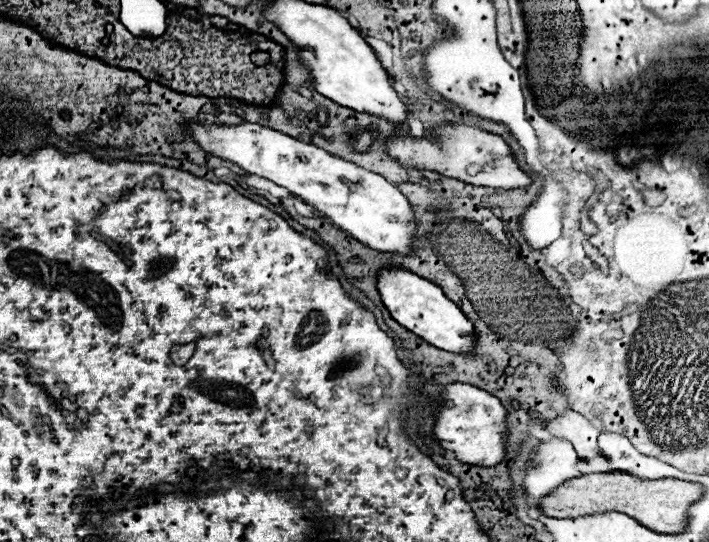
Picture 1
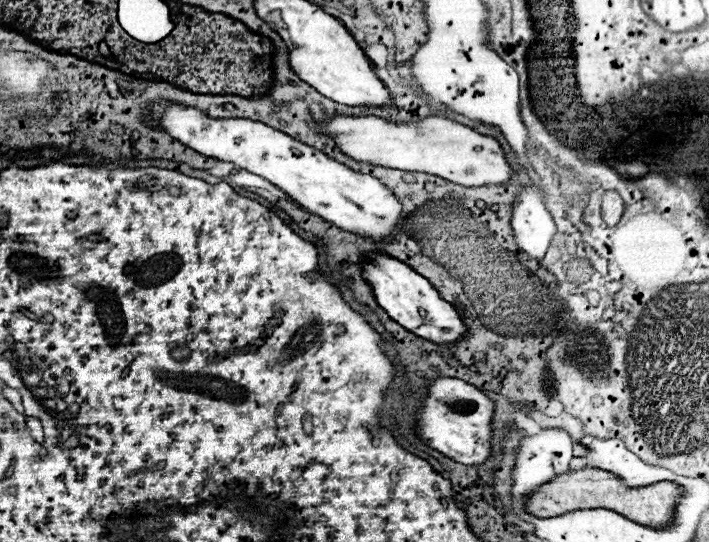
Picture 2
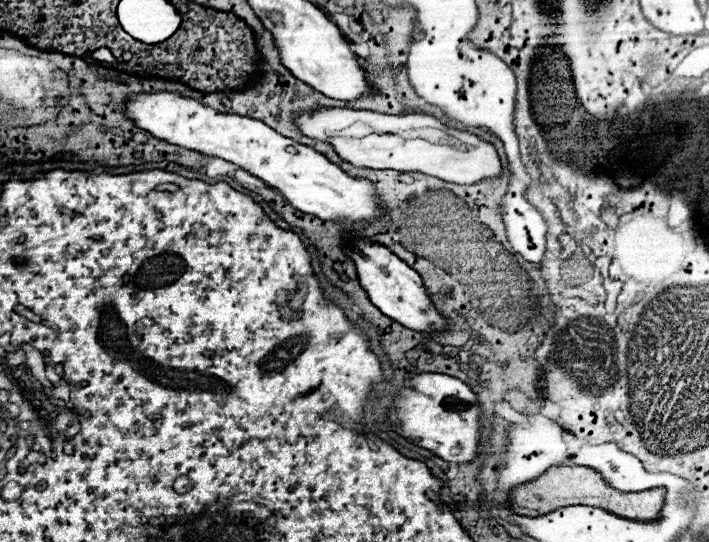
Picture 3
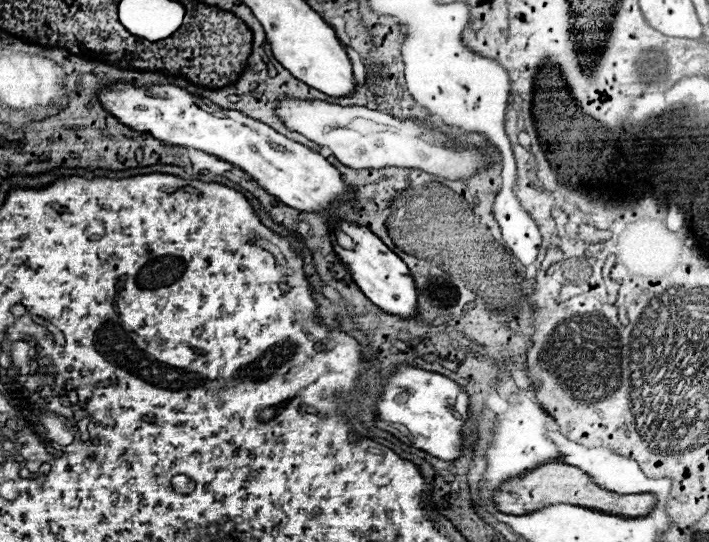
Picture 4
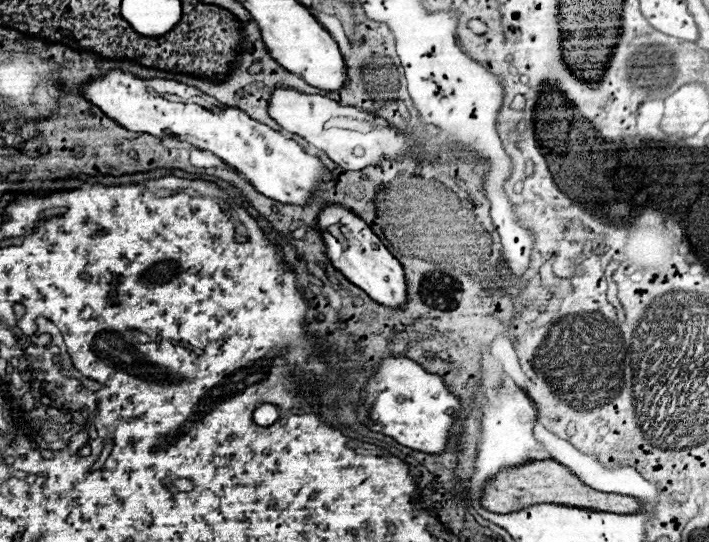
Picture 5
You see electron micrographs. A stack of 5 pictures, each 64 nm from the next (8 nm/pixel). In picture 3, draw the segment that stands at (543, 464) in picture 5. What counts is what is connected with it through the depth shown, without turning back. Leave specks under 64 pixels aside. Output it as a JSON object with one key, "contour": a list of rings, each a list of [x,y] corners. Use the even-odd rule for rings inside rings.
{"contour":[[[562,466],[562,468],[554,468],[554,472],[546,472],[542,480],[532,480],[530,484],[522,484],[522,488],[516,488],[510,494],[510,502],[512,502],[512,510],[522,516],[544,516],[566,506],[594,506],[594,508],[604,508],[624,518],[654,522],[660,518],[664,496],[666,496],[664,488],[650,488],[644,492],[620,492],[612,488],[602,478],[602,474],[592,468]]]}

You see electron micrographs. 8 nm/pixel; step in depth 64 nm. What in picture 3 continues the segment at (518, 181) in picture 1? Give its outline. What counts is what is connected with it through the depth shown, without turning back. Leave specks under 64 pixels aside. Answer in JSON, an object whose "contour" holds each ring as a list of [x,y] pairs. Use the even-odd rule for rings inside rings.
{"contour":[[[322,108],[318,112],[298,116],[298,126],[306,132],[306,136],[332,144],[342,160],[362,168],[422,172],[444,182],[466,186],[478,184],[486,178],[498,178],[502,174],[502,162],[494,144],[484,142],[466,130],[450,128],[430,114],[388,116],[370,110]]]}

